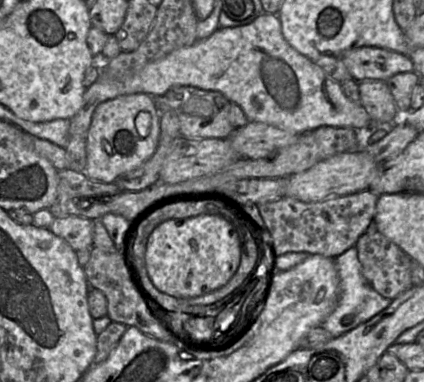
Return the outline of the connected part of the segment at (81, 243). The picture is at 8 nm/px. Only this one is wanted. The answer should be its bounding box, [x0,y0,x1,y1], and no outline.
[49,216,94,251]

